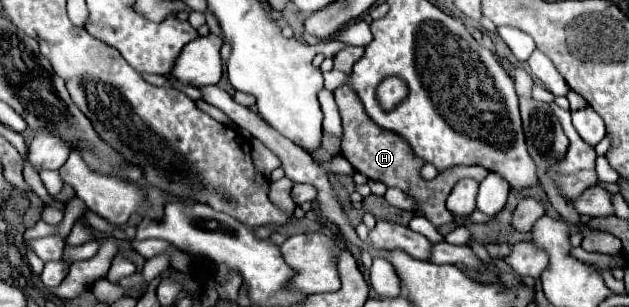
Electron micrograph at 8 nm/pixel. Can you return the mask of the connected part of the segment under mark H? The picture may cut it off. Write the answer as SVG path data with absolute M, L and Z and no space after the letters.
M341 86L335 92L335 102L339 106L341 112L341 120L343 120L343 142L341 142L341 154L353 164L353 168L361 174L365 174L371 180L381 180L387 186L399 188L405 194L413 196L419 200L419 212L429 218L435 226L447 224L453 220L453 214L447 210L445 200L451 192L451 188L461 180L461 178L475 178L477 182L485 180L485 176L489 174L483 166L469 166L465 170L461 168L449 168L449 176L439 176L435 180L423 180L421 178L421 168L423 168L423 160L417 158L411 150L411 146L407 144L407 140L403 140L399 134L391 132L391 130L381 130L365 112L363 102L359 100L359 96L349 88L349 86Z

